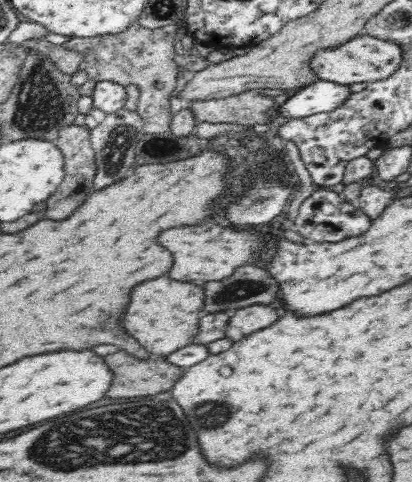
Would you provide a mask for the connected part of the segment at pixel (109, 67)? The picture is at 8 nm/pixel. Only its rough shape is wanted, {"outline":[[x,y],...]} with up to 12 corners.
{"outline":[[138,21],[63,44],[89,78],[138,85],[146,134],[172,133],[177,29]]}

